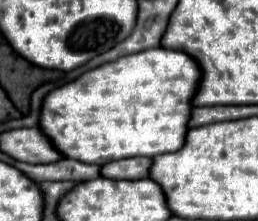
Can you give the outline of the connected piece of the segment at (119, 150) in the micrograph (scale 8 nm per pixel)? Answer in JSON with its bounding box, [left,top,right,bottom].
[40,49,200,165]

